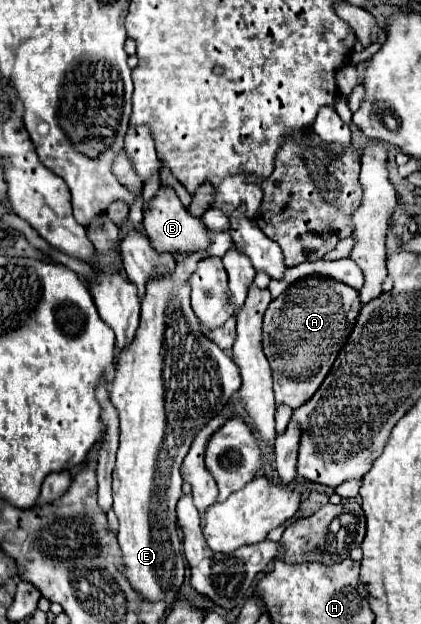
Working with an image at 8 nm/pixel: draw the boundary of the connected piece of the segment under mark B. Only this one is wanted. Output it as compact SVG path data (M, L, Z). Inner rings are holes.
M161 187L149 207L143 213L143 227L147 231L147 237L151 245L159 253L177 253L177 255L191 255L191 253L207 253L211 239L207 227L201 223L201 219L195 219L187 213L187 209L181 205L179 197L173 189Z

